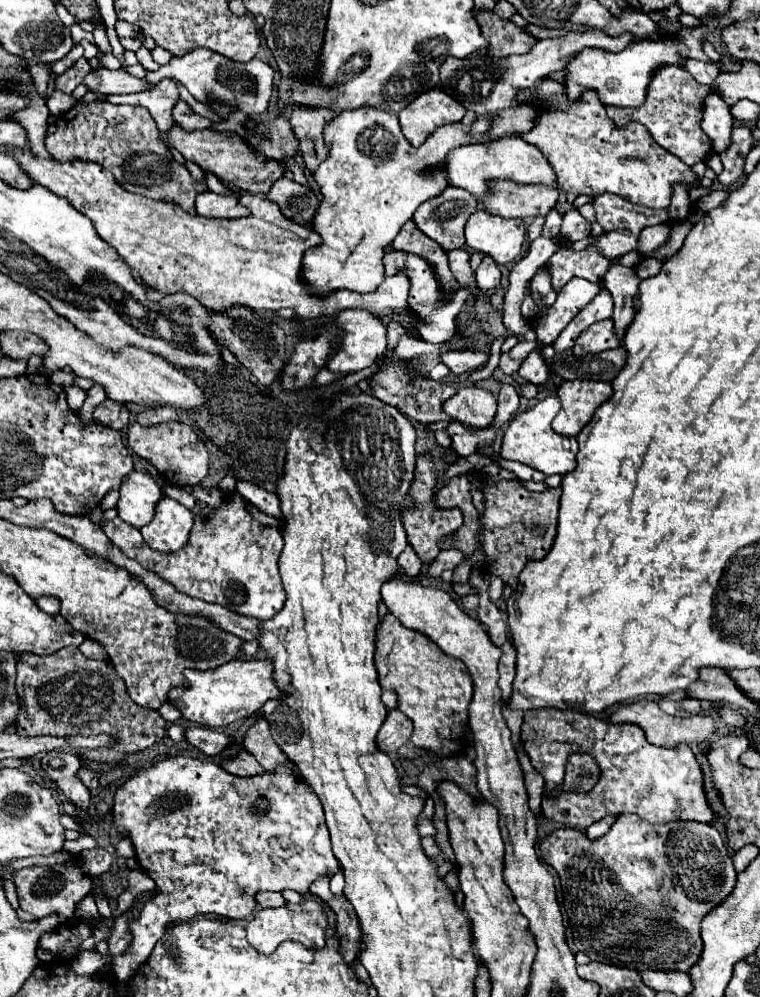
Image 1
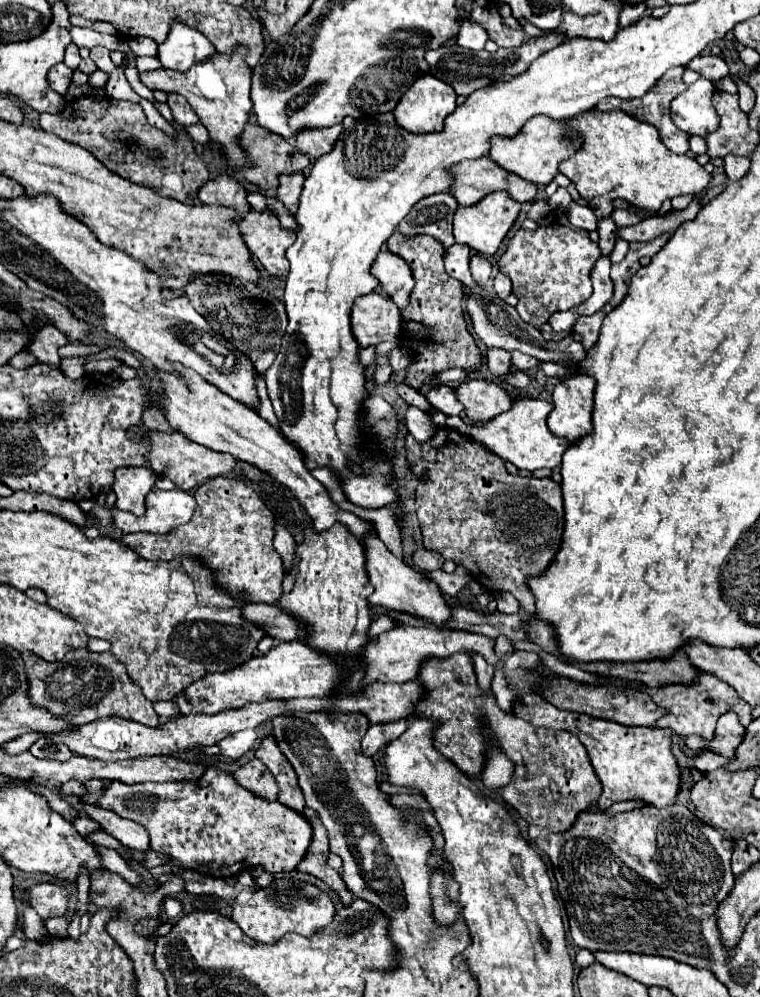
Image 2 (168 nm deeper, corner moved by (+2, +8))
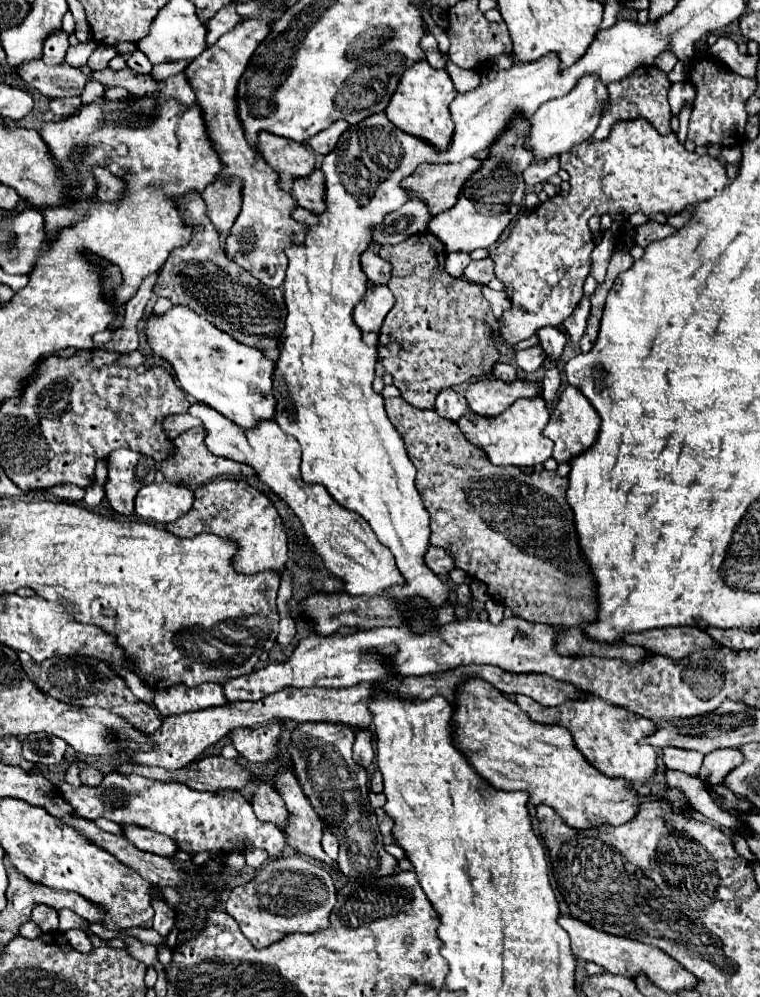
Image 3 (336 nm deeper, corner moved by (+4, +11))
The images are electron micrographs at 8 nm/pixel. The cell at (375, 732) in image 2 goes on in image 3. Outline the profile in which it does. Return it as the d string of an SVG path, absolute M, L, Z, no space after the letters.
M358 731L354 741L354 761L360 767L370 767L374 763L374 747L372 747L372 735L368 731Z

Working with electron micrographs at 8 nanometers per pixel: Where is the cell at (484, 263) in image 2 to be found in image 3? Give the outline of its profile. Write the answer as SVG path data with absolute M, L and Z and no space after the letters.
M490 257L480 259L480 261L472 261L464 269L464 279L478 283L478 285L488 285L494 279L494 261Z

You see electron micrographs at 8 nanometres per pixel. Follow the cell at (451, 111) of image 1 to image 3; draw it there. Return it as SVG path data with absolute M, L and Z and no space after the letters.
M418 61L414 67L406 69L394 95L390 97L390 103L386 107L388 119L404 133L414 135L430 143L436 151L446 151L450 147L452 135L454 135L454 123L448 111L448 105L456 97L454 83L450 75L444 69L434 69L428 65L428 61Z

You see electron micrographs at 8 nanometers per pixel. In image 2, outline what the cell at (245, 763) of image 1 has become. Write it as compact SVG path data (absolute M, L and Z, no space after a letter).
M252 758L250 762L246 762L244 766L240 766L236 772L234 772L234 778L236 782L240 782L244 788L248 790L254 790L256 794L268 798L268 800L276 800L278 796L278 786L276 786L276 780L272 778L270 770L258 760L258 758Z

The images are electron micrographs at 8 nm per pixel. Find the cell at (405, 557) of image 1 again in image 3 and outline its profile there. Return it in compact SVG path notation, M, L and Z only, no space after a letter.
M430 547L426 553L426 565L436 573L436 575L448 575L456 565L454 557L450 551L440 549L440 547Z

